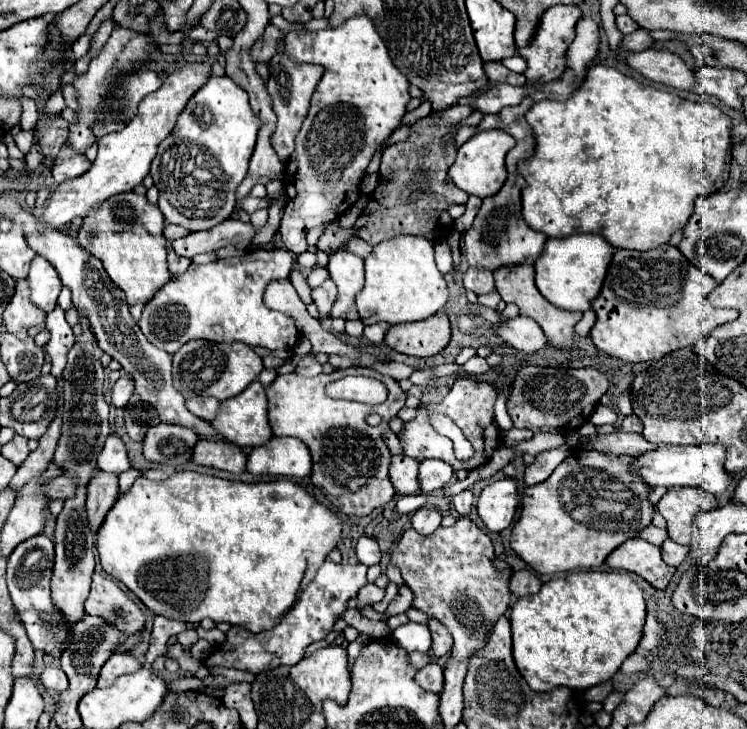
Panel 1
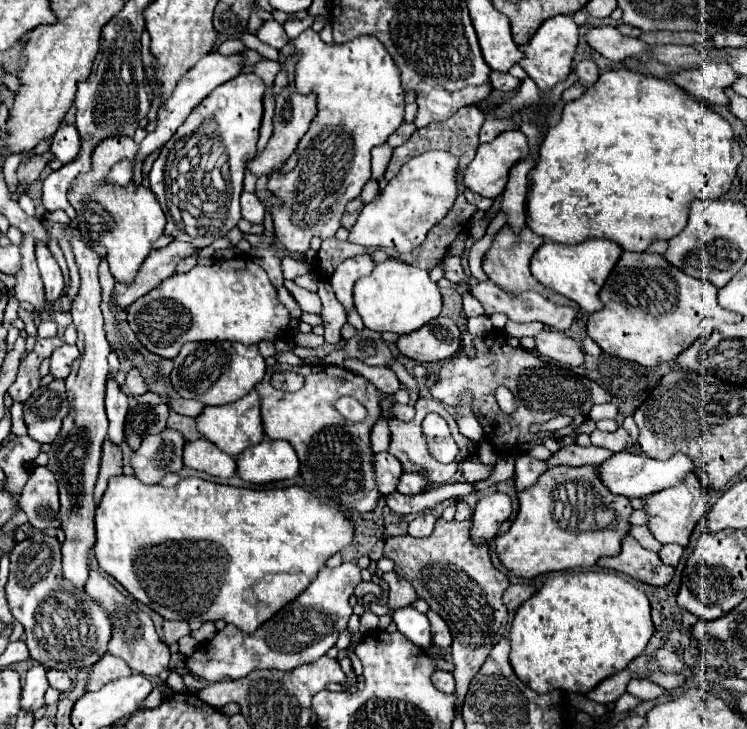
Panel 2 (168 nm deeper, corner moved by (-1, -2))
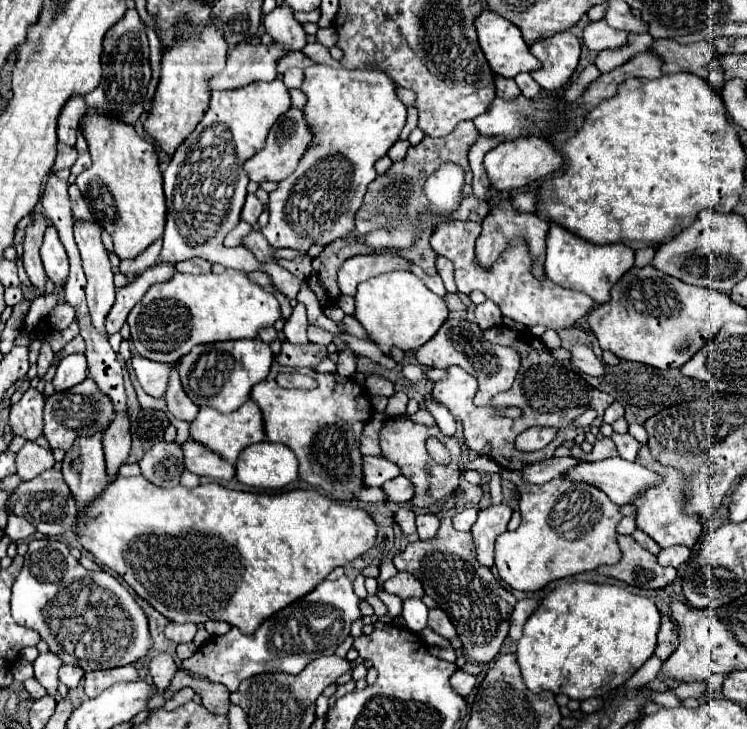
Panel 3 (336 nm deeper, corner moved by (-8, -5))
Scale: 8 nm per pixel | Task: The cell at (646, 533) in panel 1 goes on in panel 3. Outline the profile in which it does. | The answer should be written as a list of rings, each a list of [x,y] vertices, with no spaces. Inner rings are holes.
[[[637,528],[637,530],[635,530],[631,536],[633,536],[633,538],[635,538],[635,540],[637,540],[637,542],[639,542],[639,544],[645,548],[645,550],[649,550],[651,554],[659,554],[659,552],[661,552],[659,544],[657,544],[657,542],[655,542],[651,536],[647,536],[643,530],[639,530],[639,528]]]

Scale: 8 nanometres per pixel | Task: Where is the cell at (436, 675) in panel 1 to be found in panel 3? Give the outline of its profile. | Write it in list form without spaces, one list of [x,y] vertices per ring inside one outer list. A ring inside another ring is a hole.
[[[457,670],[457,672],[449,678],[451,688],[453,688],[457,694],[461,694],[461,696],[467,696],[467,694],[473,690],[475,682],[477,682],[477,678],[475,678],[473,674],[467,674],[467,672],[461,672],[461,670]]]

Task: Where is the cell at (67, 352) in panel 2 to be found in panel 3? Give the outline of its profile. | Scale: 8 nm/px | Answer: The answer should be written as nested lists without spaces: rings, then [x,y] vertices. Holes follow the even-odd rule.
[[[67,354],[57,366],[53,386],[55,386],[57,392],[61,392],[65,388],[71,388],[71,386],[83,382],[85,378],[87,378],[87,360],[85,360],[85,356],[83,354]]]

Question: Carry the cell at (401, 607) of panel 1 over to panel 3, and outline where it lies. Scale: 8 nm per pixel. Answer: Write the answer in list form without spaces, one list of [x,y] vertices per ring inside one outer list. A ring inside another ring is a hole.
[[[397,572],[393,578],[389,578],[383,584],[383,588],[385,588],[385,592],[399,596],[401,600],[407,600],[407,598],[423,598],[423,586],[409,572]]]

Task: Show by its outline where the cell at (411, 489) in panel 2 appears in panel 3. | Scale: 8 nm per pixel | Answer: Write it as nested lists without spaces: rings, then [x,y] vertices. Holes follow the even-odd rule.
[[[397,476],[397,480],[383,484],[383,490],[391,502],[409,502],[415,496],[415,486],[405,476]]]

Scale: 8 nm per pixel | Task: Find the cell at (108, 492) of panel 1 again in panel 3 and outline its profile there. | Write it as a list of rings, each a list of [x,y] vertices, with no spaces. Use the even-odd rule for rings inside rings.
[[[115,416],[107,432],[103,434],[103,448],[105,448],[105,460],[107,460],[107,474],[115,478],[119,466],[125,464],[131,450],[131,432],[129,432],[127,416]]]

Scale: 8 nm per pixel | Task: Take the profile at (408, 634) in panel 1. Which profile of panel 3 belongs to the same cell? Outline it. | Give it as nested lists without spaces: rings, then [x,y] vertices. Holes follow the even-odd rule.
[[[405,600],[401,616],[405,618],[405,624],[407,624],[409,630],[421,632],[427,626],[429,610],[427,610],[427,606],[421,600]]]

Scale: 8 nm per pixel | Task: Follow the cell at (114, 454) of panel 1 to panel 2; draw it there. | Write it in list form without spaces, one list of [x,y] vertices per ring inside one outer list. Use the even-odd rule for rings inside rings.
[[[108,373],[108,385],[106,385],[106,415],[110,421],[108,439],[116,445],[124,439],[124,421],[128,413],[128,395],[122,393],[112,373]]]

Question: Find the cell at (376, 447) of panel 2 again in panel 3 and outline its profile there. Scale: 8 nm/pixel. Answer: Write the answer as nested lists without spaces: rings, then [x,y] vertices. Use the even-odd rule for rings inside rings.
[[[375,412],[373,418],[367,422],[367,428],[363,430],[363,440],[361,440],[361,452],[363,452],[363,456],[381,456],[379,434],[381,434],[385,418],[387,418],[385,414]]]

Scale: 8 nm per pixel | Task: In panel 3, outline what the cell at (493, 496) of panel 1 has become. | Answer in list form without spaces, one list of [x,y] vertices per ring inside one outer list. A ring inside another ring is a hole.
[[[507,504],[489,506],[479,512],[479,518],[471,528],[473,542],[477,548],[477,560],[489,568],[493,566],[493,544],[497,536],[507,530],[511,514],[513,510]]]

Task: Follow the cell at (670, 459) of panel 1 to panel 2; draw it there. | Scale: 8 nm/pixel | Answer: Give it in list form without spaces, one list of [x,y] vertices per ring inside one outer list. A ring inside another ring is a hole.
[[[620,451],[614,453],[610,457],[610,461],[604,461],[602,465],[596,467],[596,473],[600,477],[600,481],[604,481],[606,489],[622,495],[622,497],[644,497],[656,491],[662,491],[666,487],[678,485],[680,479],[686,477],[686,473],[694,471],[694,463],[684,455],[684,453],[674,453],[674,457],[666,459],[666,461],[658,461],[658,459],[650,459],[646,455],[632,455],[628,451]]]

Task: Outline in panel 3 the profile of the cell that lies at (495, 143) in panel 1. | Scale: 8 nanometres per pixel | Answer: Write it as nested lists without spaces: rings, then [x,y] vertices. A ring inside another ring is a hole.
[[[519,138],[519,140],[501,142],[493,150],[489,150],[485,154],[483,166],[487,172],[489,186],[495,188],[497,192],[505,192],[505,190],[509,192],[509,190],[527,186],[533,180],[539,180],[539,178],[547,176],[549,172],[557,170],[561,166],[561,156],[553,150],[553,146],[549,144],[547,138]]]

